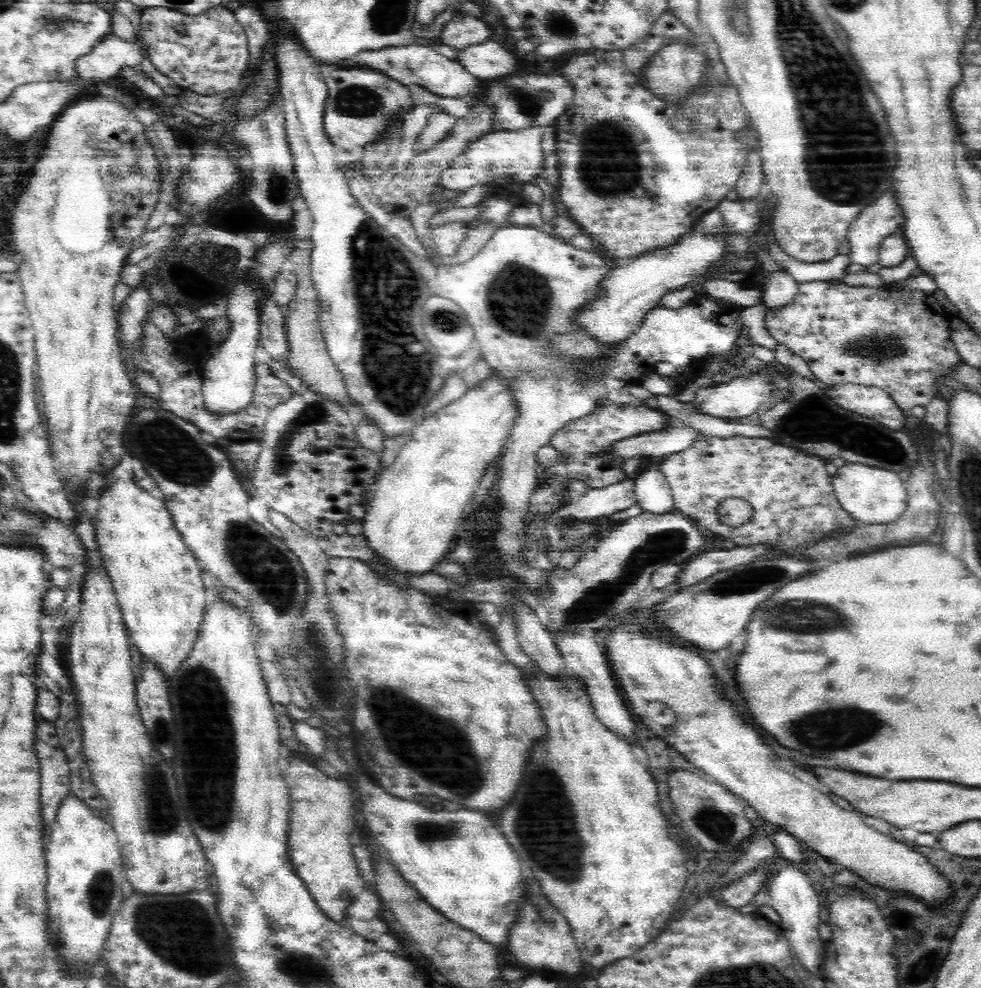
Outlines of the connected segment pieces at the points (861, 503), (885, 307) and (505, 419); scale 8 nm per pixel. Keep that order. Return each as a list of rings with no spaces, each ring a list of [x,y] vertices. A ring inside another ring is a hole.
[[[846,463],[838,468],[832,477],[837,501],[858,524],[895,523],[907,510],[907,498],[909,496],[905,482],[896,473],[865,464]]]
[[[814,280],[810,282],[801,282],[799,284],[798,295],[794,297],[794,300],[787,304],[786,306],[781,306],[778,308],[770,309],[766,313],[765,323],[768,332],[776,339],[778,344],[784,344],[786,348],[789,348],[801,356],[808,364],[810,370],[819,380],[825,382],[826,384],[832,386],[834,384],[861,384],[866,386],[873,386],[885,390],[891,397],[895,400],[895,403],[899,405],[900,408],[909,410],[913,406],[926,406],[932,397],[934,396],[934,380],[936,378],[944,378],[944,386],[940,390],[940,396],[950,402],[954,400],[954,394],[950,398],[950,392],[952,388],[964,388],[962,384],[950,380],[946,374],[950,368],[954,368],[958,362],[962,362],[962,356],[958,356],[957,348],[954,342],[948,344],[948,338],[950,338],[950,331],[952,328],[948,328],[948,322],[944,318],[944,310],[942,306],[938,304],[938,300],[932,296],[932,294],[926,294],[926,292],[904,292],[904,290],[898,290],[898,288],[868,288],[868,286],[855,286],[841,283],[838,280],[832,281],[822,281]]]
[[[492,374],[490,378],[469,388],[458,400],[443,406],[417,425],[396,460],[379,474],[372,489],[373,500],[365,508],[366,516],[361,520],[361,538],[364,538],[368,549],[376,557],[375,561],[366,563],[379,578],[389,580],[401,590],[410,590],[412,576],[431,572],[431,568],[442,560],[442,556],[450,550],[448,546],[456,534],[456,522],[460,520],[469,501],[475,498],[484,470],[492,463],[497,465],[503,454],[516,416],[517,410],[511,402],[505,382]]]

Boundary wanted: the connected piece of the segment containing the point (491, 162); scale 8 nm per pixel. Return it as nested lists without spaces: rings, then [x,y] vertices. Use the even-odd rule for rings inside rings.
[[[528,126],[517,131],[500,131],[495,128],[479,137],[476,142],[472,142],[458,157],[453,158],[452,164],[441,174],[441,186],[465,191],[476,184],[484,184],[484,182],[506,176],[515,176],[514,182],[519,184],[532,182],[542,171],[543,160],[538,158],[542,153],[542,136],[544,136],[543,126]]]

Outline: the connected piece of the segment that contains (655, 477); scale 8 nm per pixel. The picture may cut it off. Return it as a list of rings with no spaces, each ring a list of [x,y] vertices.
[[[656,467],[646,468],[635,477],[637,503],[649,515],[675,512],[673,495],[664,475]]]

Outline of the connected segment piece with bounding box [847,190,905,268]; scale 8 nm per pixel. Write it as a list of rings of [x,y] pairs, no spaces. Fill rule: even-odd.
[[[889,191],[879,196],[872,204],[864,207],[854,222],[849,226],[847,234],[849,242],[849,253],[851,262],[858,268],[866,268],[871,263],[878,262],[880,245],[884,238],[890,235],[903,234],[902,226],[905,218],[903,210],[898,206],[895,192]]]

